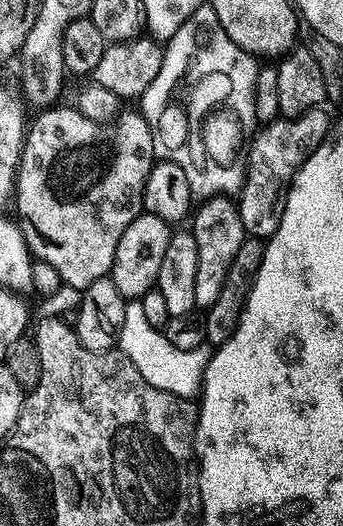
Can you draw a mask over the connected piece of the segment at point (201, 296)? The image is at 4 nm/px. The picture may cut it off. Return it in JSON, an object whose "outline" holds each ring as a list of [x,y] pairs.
{"outline":[[[223,193],[212,195],[212,199],[205,200],[200,207],[198,204],[193,215],[193,220],[195,219],[193,234],[197,241],[195,306],[199,309],[209,308],[213,305],[213,301],[217,301],[217,296],[221,293],[221,285],[225,285],[229,265],[233,265],[233,257],[237,257],[237,249],[241,249],[245,238],[236,200],[226,199]]]}

